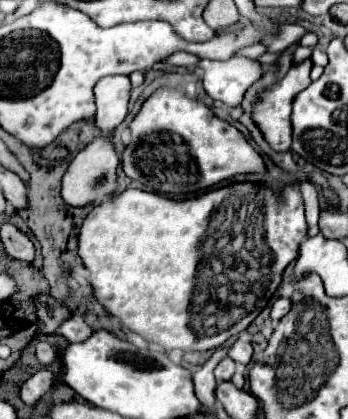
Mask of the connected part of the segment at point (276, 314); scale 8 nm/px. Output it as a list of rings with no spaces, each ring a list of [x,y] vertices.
[[[278,298],[274,304],[272,304],[272,310],[270,310],[270,318],[274,320],[274,322],[278,322],[286,312],[290,310],[290,300],[288,298]]]

